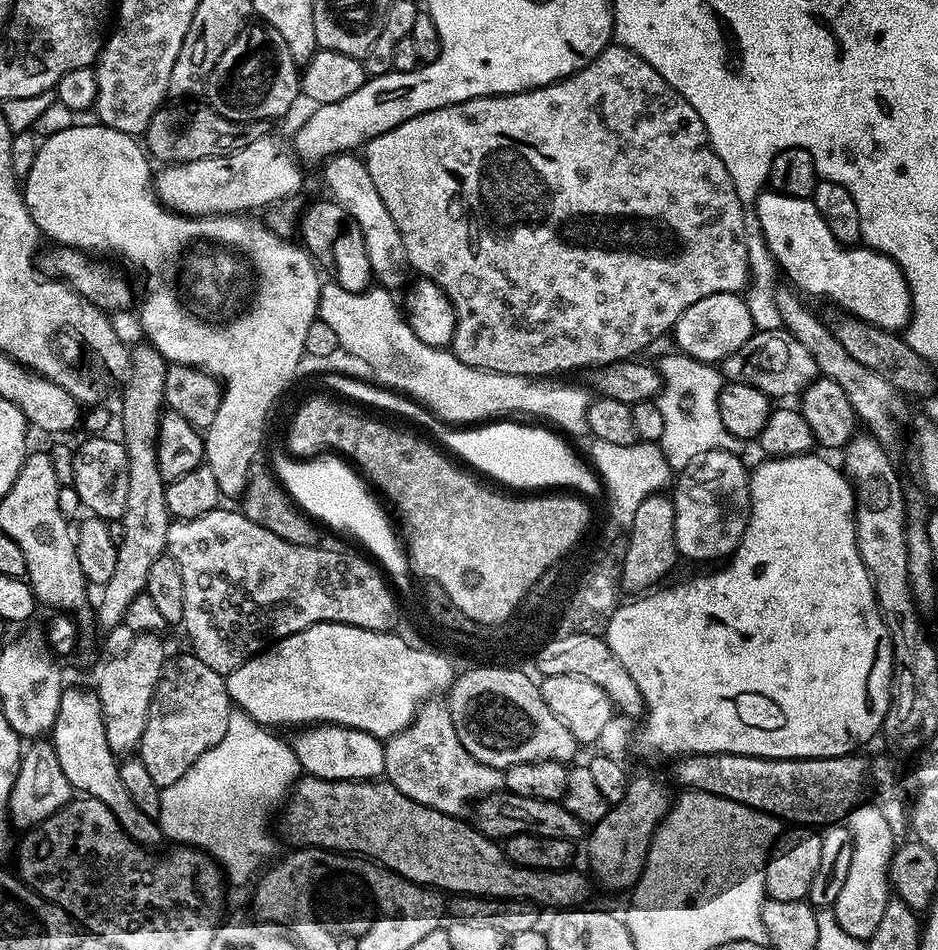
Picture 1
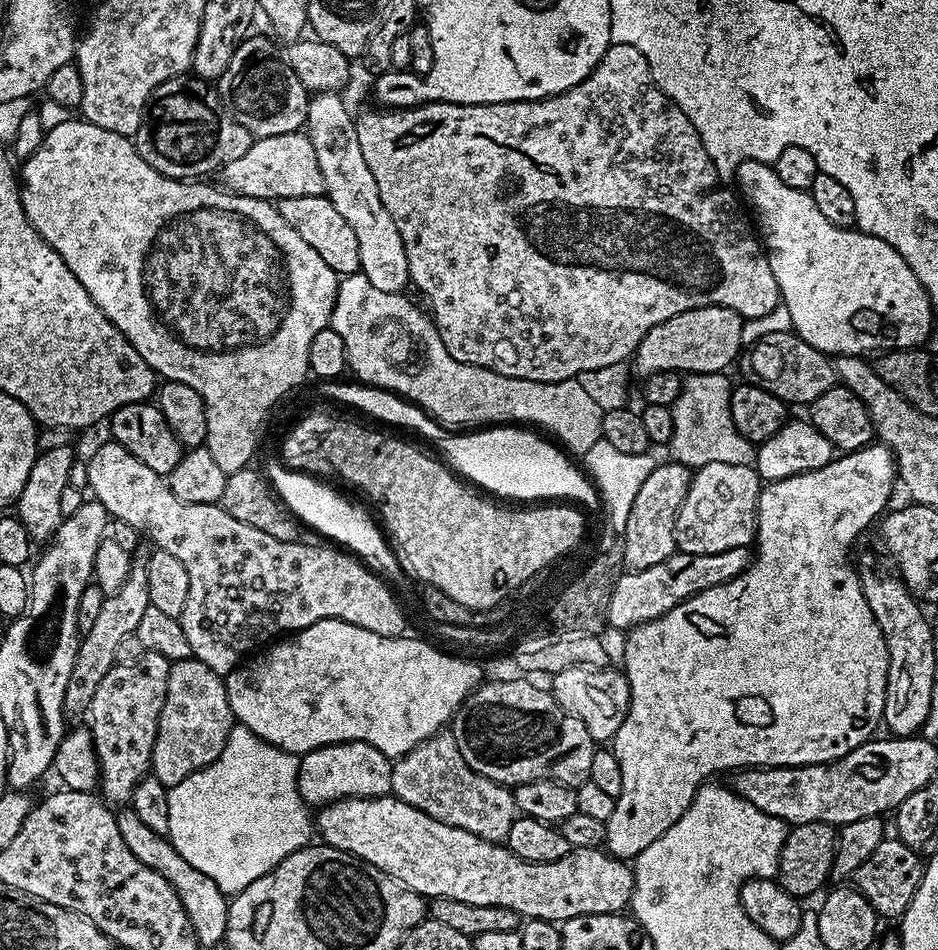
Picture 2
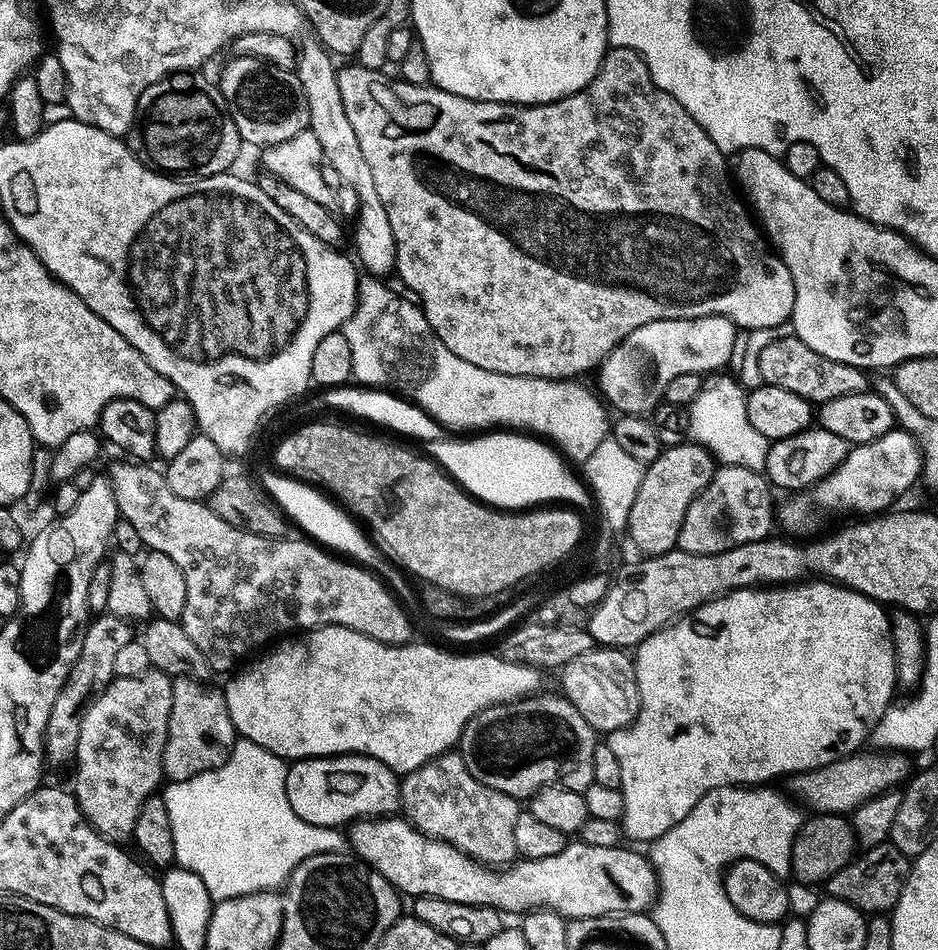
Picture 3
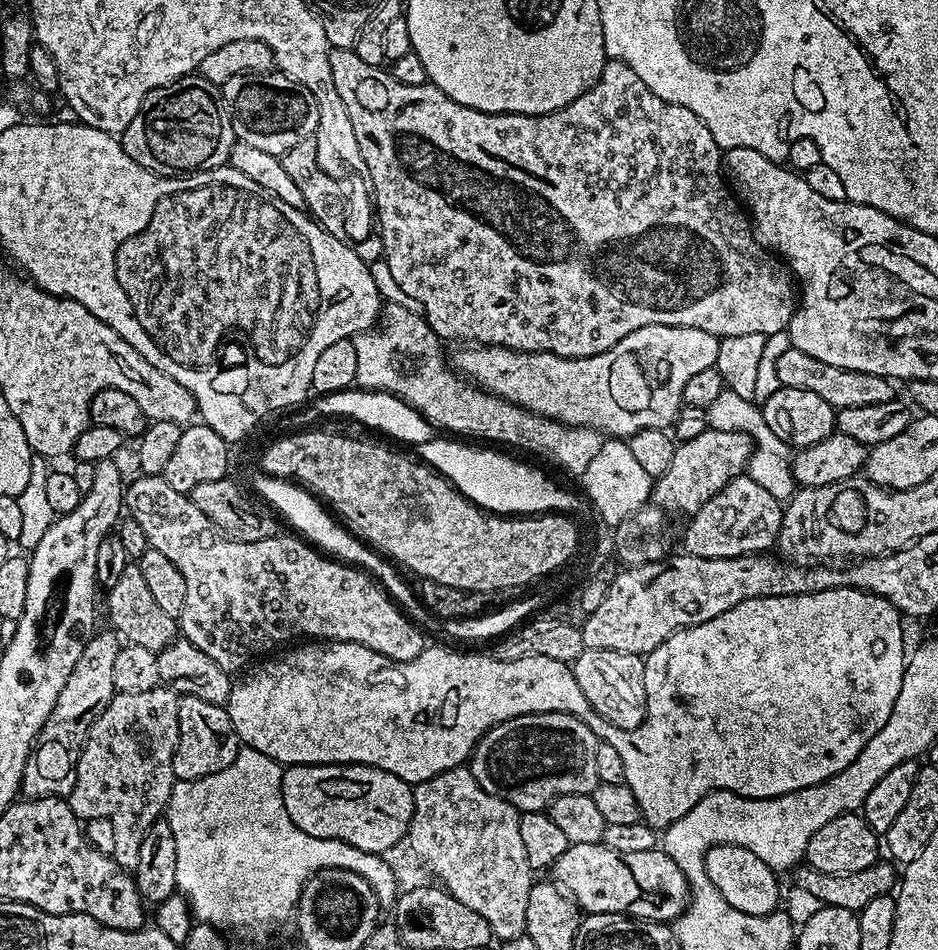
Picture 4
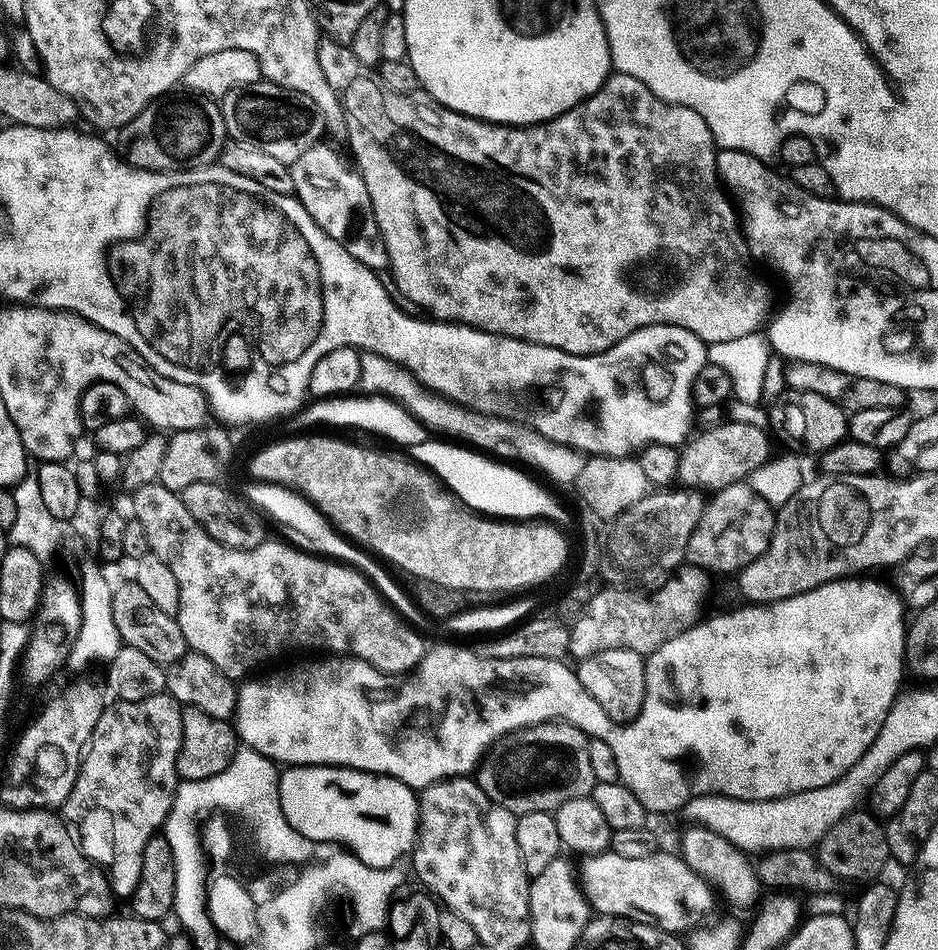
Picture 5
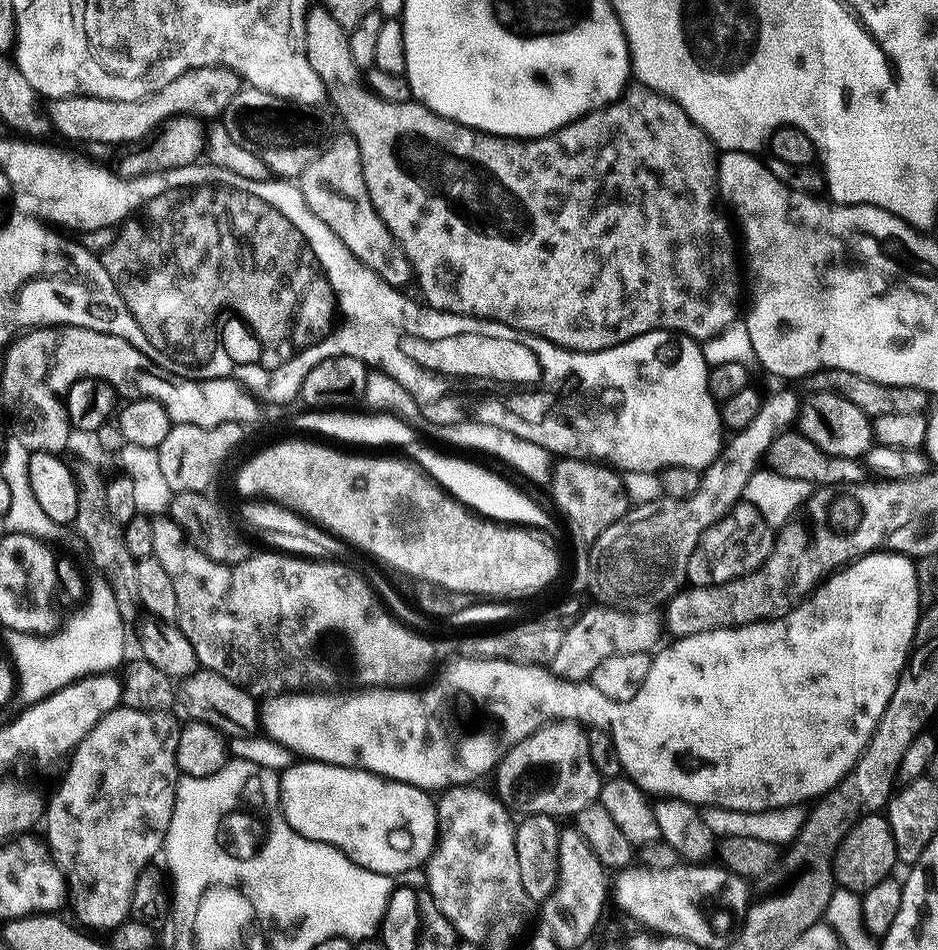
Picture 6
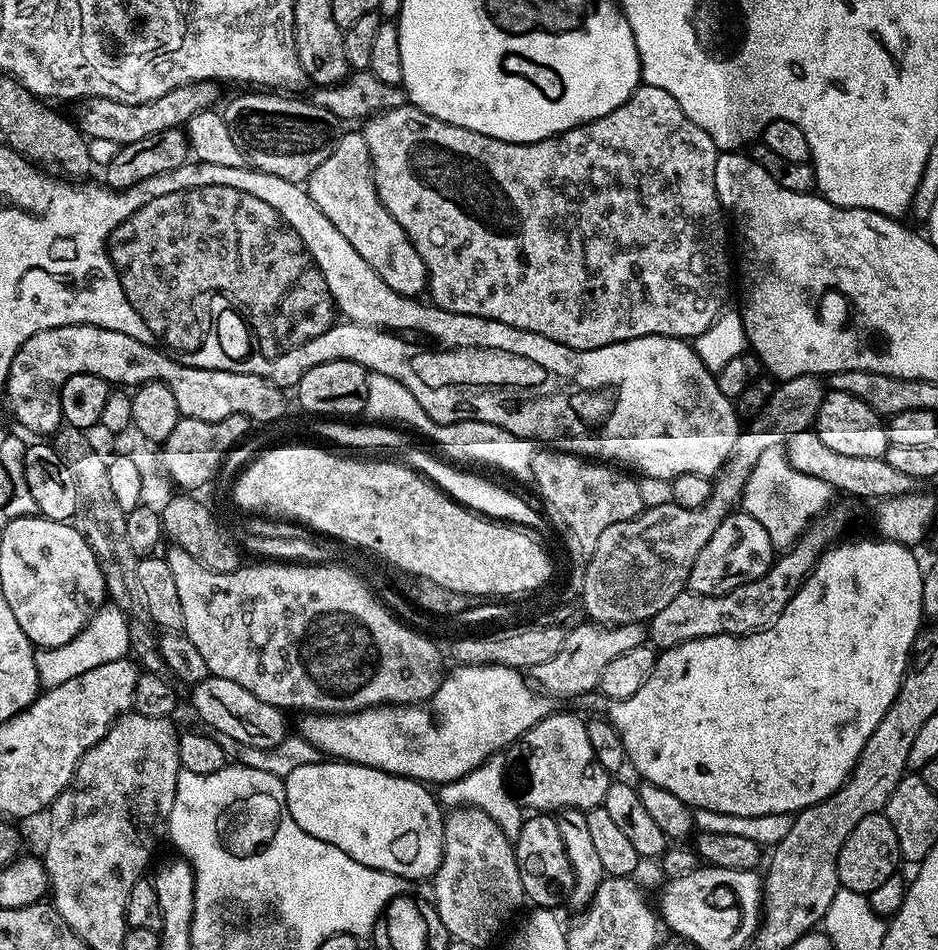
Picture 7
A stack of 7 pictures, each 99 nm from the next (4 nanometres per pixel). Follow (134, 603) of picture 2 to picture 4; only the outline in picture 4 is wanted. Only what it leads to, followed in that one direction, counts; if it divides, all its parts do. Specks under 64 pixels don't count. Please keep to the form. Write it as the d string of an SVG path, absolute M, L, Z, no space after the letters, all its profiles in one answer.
M114 630L100 631L93 631L82 646L82 655L78 662L74 662L74 670L70 670L70 678L66 678L66 686L62 686L62 694L58 694L54 710L50 710L50 718L46 718L42 730L36 735L32 759L26 766L20 783L20 791L25 797L67 798L74 790L76 763L80 760L88 731L117 693L114 686L114 662L118 659L122 637Z

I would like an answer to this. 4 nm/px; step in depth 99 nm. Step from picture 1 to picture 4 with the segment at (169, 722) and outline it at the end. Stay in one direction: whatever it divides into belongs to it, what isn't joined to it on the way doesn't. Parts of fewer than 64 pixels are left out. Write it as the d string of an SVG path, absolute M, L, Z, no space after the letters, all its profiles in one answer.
M185 696L178 710L178 746L174 754L174 774L177 780L197 780L210 774L218 774L234 762L239 754L242 741L230 722L227 707L202 698Z

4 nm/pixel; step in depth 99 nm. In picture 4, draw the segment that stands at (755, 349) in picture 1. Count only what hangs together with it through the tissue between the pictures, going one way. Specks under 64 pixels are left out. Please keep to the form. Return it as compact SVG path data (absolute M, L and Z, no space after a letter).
M790 347L777 360L778 382L782 388L794 390L811 390L818 398L826 398L830 406L837 410L846 406L879 406L881 402L897 399L897 385L887 376L870 374L866 370L850 370L842 366L830 366L802 350Z

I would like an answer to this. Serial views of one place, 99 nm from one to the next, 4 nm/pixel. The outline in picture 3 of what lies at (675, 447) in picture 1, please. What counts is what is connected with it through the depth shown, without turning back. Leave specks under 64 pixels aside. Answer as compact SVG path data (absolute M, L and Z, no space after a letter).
M712 374L701 383L694 402L688 405L688 440L711 452L721 465L745 466L749 460L764 460L768 453L768 441L750 422L746 414L748 401L739 379L732 380L725 374Z

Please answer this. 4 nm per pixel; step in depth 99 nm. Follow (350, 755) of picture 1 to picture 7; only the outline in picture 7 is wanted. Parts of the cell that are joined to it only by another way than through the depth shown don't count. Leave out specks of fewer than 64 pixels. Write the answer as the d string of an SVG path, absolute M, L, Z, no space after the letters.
M335 758L298 766L283 781L286 806L306 834L338 846L362 866L400 876L405 882L435 877L444 857L445 813L421 781Z

